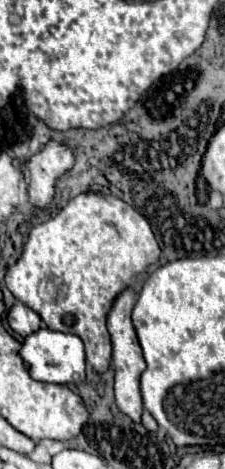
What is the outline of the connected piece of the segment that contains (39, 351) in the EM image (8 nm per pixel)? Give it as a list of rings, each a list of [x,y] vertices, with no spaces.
[[[38,328],[36,332],[24,336],[18,354],[24,358],[24,364],[30,376],[38,382],[54,382],[54,384],[80,384],[86,378],[86,360],[84,360],[84,344],[74,334],[52,332],[48,328]]]

